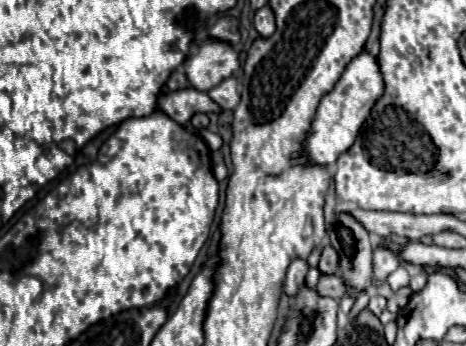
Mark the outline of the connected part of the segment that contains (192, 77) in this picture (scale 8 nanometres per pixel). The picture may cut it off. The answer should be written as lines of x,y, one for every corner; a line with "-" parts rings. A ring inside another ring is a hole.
207,39
199,45
195,55
185,59
185,73
189,83
199,91
217,87
225,77
231,77
239,69
237,53
229,43

